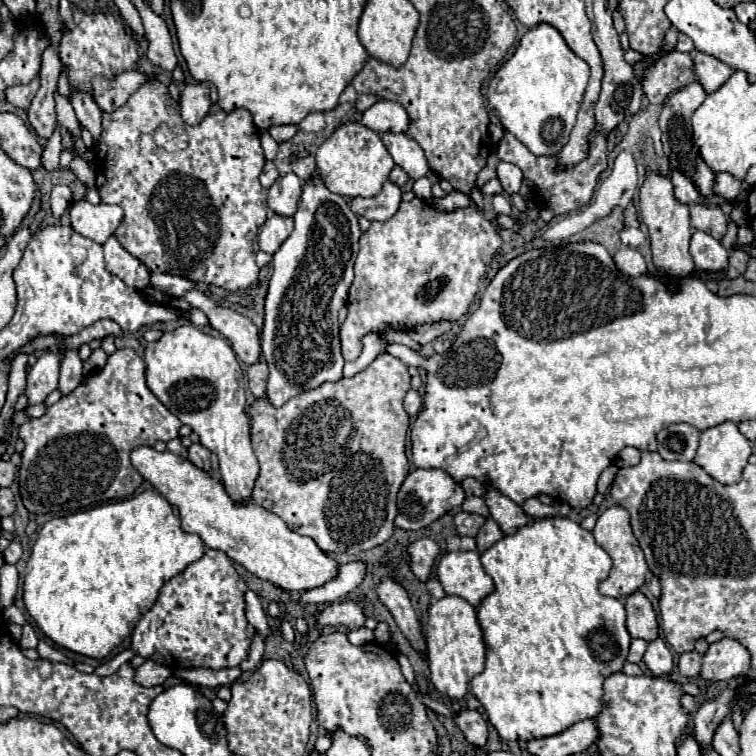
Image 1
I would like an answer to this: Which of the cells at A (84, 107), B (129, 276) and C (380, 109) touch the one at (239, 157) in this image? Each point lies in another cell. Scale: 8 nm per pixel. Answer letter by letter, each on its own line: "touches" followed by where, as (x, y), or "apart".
A: touches (102, 129)
B: touches (131, 254)
C: apart

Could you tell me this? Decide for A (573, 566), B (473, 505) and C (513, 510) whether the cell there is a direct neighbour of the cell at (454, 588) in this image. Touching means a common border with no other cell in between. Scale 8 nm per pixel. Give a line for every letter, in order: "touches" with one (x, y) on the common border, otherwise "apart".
A: touches (491, 579)
B: apart
C: apart

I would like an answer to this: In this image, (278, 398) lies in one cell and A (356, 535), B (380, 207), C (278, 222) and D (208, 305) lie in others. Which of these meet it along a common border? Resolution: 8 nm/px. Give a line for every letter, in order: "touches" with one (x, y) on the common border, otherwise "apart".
A: touches (300, 393)
B: touches (352, 211)
C: touches (287, 236)
D: touches (260, 345)

